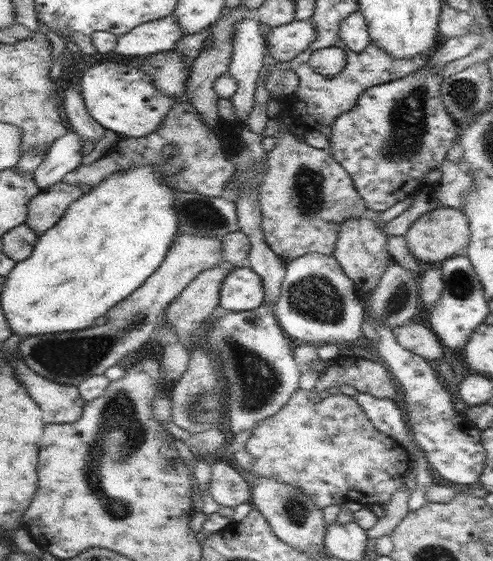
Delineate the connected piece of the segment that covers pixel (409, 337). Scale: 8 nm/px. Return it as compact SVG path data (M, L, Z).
M410 322L394 328L396 340L406 350L412 351L425 359L438 360L445 352L443 344L436 333L422 324Z

